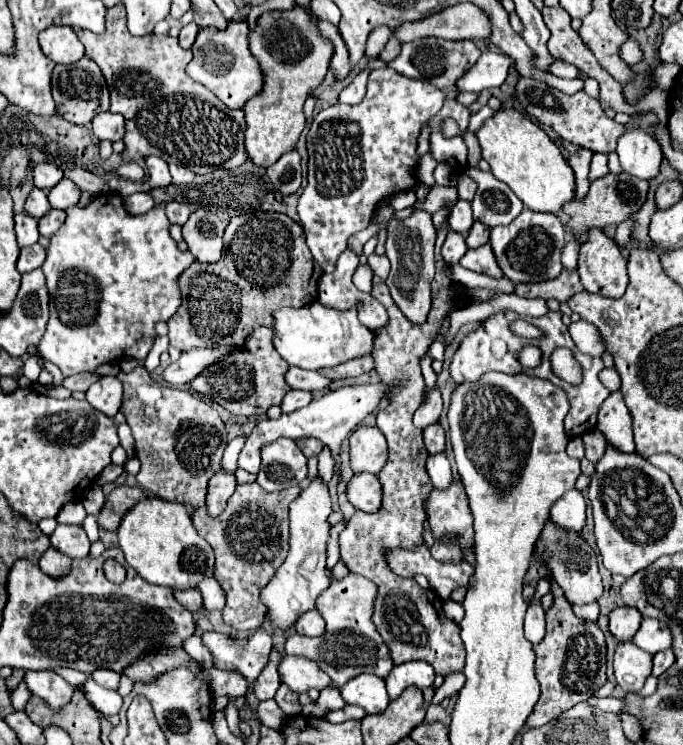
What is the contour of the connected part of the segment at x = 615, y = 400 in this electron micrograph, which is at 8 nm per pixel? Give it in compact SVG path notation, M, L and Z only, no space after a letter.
M611 392L609 398L601 404L597 428L609 438L609 442L617 450L633 452L633 432L631 432L631 418L629 410L621 398L621 392Z

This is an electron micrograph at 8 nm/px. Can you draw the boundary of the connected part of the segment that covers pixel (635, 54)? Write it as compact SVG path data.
M625 40L621 46L619 46L619 54L621 54L621 58L623 58L623 62L625 64L635 64L635 62L639 62L641 60L641 50L639 50L639 46L637 46L637 42L635 40Z

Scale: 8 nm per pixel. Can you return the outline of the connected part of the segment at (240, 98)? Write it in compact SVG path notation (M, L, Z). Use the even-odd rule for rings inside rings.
M229 22L225 30L203 28L197 34L193 44L193 60L187 64L187 74L209 88L225 106L243 108L249 98L253 98L263 88L263 76L259 62L251 56L247 48L247 24L245 22Z

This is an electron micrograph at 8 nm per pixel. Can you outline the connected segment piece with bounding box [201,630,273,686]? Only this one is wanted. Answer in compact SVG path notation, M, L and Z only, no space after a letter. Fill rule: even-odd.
M265 630L249 634L247 638L233 638L217 632L205 632L201 638L215 658L215 668L243 674L249 686L253 686L261 670L267 666L273 648L271 636Z

